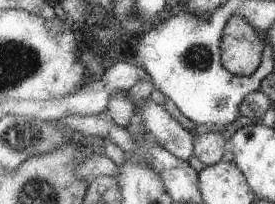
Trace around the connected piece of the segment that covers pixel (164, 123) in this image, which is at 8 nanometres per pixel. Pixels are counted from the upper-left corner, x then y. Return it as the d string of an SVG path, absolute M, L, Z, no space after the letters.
M150 97L141 105L141 125L149 131L160 145L175 153L181 161L189 161L195 156L195 135L183 127L163 105L158 105Z

